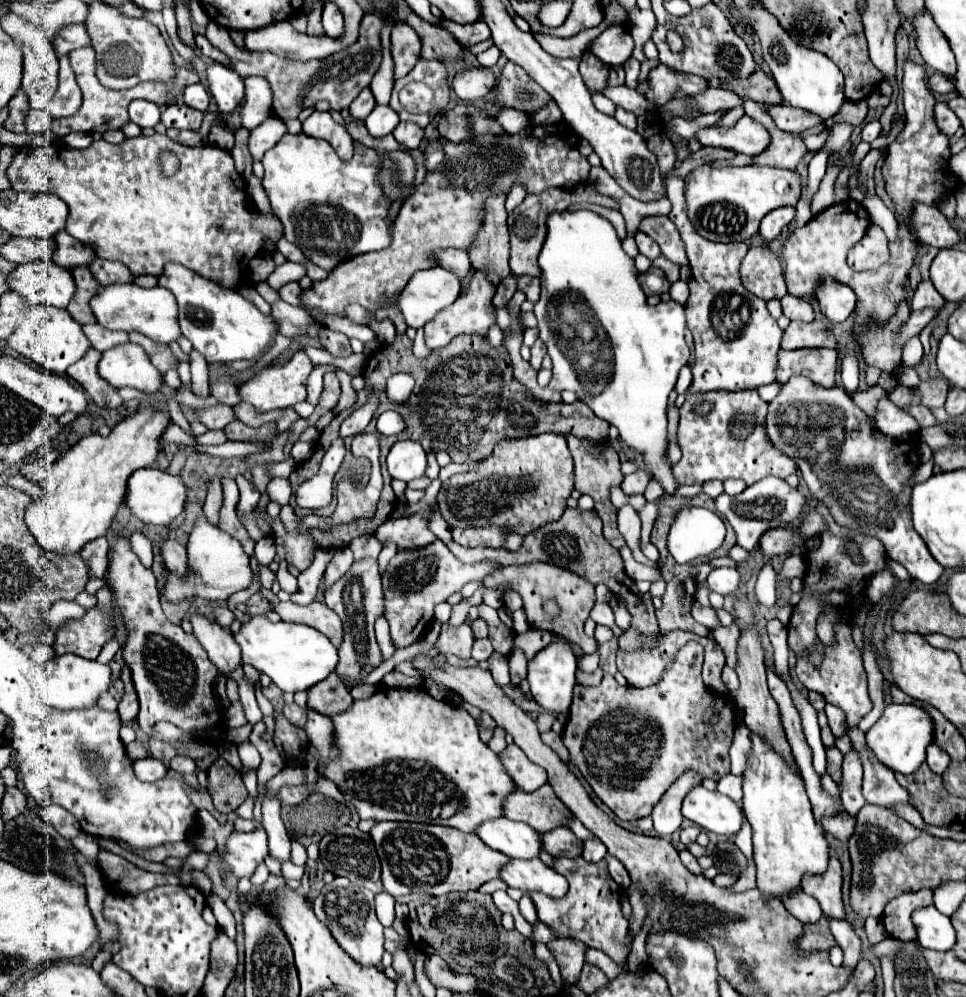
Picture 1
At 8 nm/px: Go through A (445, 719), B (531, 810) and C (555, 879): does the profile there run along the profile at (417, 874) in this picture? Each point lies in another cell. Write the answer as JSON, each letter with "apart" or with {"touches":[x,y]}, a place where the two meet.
{"A":{"touches":[427,823]},"B":"apart","C":{"touches":[502,866]}}

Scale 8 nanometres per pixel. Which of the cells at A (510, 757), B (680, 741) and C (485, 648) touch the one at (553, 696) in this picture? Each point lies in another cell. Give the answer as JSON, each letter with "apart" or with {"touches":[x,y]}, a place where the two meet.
{"A":"apart","B":{"touches":[571,699]},"C":"apart"}

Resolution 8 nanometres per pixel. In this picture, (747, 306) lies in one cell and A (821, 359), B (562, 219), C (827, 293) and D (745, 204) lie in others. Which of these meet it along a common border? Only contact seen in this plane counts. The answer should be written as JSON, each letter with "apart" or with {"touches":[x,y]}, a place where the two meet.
{"A":{"touches":[775,365]},"B":{"touches":[685,316]},"C":"apart","D":{"touches":[695,229]}}

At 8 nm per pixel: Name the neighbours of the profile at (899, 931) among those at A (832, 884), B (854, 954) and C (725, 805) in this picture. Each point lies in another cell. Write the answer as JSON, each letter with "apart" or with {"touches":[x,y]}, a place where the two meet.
{"A":"apart","B":"apart","C":"apart"}

